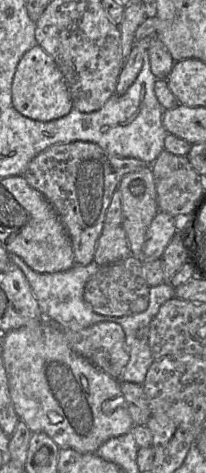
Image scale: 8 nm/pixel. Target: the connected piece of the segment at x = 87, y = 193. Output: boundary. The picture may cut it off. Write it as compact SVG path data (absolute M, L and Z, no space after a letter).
M74 141L66 144L49 146L28 164L23 173L26 181L41 192L59 215L73 246L76 264L88 265L94 260L97 242L102 233L107 209L121 179L128 173L151 166L136 158L121 158L108 153L98 144L85 141Z

